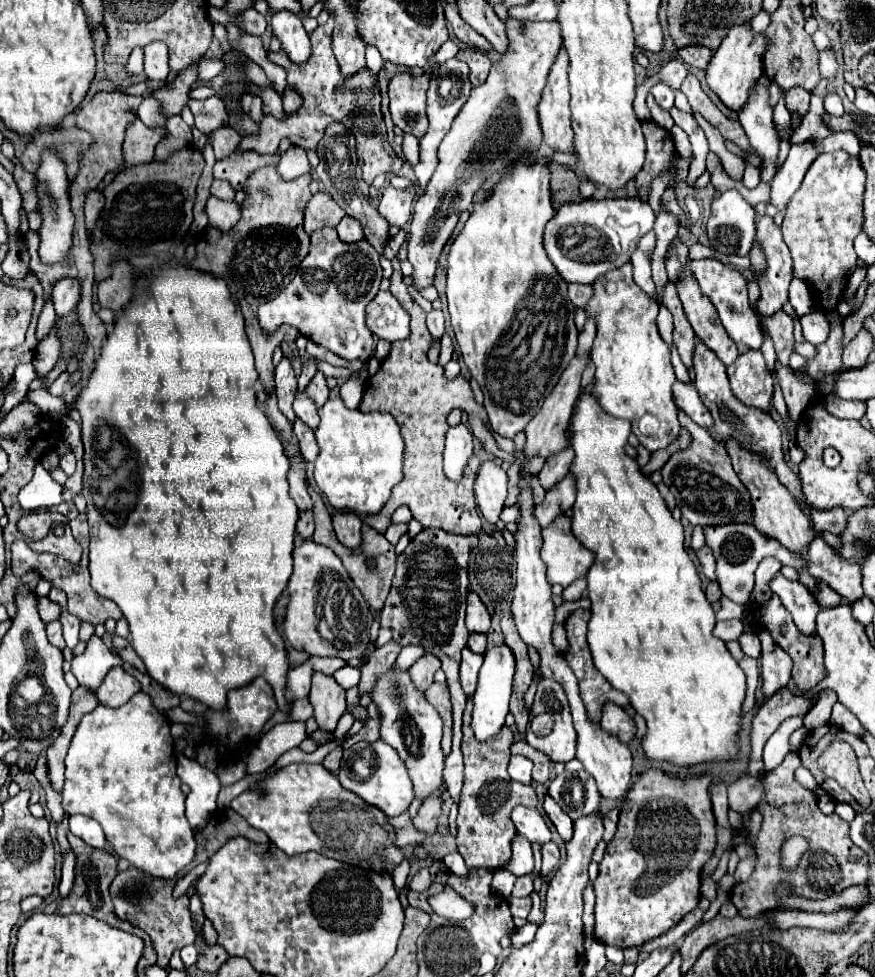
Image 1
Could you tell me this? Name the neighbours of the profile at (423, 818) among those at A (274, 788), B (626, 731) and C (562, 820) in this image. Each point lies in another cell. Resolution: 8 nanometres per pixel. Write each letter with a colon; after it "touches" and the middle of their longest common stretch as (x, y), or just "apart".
A: apart
B: apart
C: apart

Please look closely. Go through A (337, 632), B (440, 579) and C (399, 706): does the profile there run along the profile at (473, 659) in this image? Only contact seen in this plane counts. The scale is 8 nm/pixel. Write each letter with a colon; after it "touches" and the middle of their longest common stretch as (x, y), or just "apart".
A: apart
B: touches (459, 675)
C: apart

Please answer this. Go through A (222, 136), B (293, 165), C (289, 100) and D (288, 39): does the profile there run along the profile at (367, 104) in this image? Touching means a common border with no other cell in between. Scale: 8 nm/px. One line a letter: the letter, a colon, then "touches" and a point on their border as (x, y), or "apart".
A: touches (238, 144)
B: touches (300, 146)
C: touches (299, 96)
D: touches (303, 61)

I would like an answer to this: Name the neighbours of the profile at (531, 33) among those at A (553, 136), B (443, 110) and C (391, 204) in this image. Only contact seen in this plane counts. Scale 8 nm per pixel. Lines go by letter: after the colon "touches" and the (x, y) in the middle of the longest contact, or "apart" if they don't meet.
A: touches (541, 94)
B: touches (444, 136)
C: touches (412, 210)

